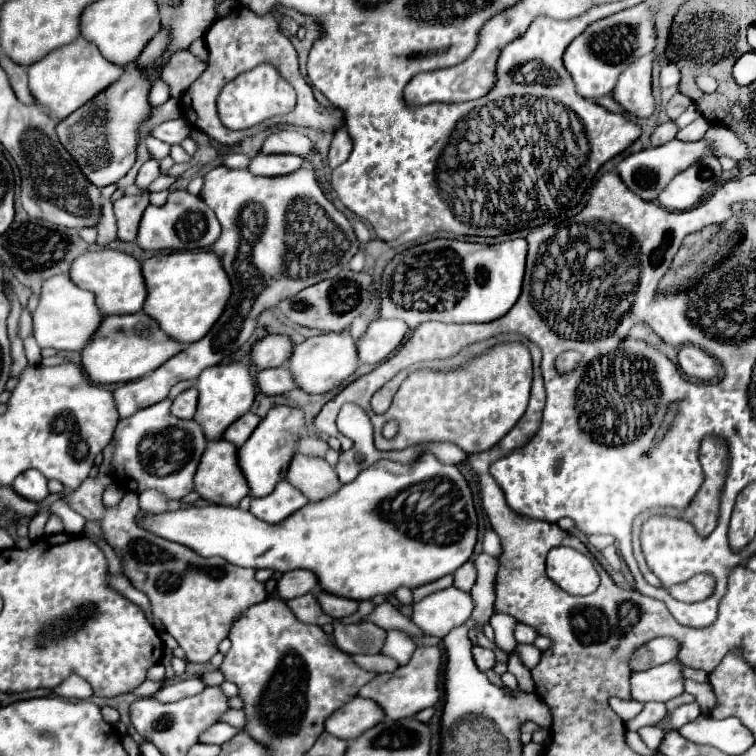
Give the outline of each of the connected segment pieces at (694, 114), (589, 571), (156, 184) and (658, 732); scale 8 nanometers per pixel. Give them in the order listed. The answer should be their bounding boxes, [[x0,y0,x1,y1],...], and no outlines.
[[676,102,700,128],[546,546,600,594],[148,174,176,192],[638,726,664,748]]

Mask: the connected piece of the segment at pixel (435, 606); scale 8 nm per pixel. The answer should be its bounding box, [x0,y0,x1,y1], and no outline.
[412,586,474,638]

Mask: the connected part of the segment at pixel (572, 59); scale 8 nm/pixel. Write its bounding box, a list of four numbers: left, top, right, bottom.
[564,2,656,100]

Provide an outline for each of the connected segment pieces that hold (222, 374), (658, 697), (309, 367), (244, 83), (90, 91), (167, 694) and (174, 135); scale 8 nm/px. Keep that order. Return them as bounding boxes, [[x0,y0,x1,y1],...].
[[194,362,256,440],[632,662,684,702],[288,332,358,394],[218,64,296,130],[28,36,124,120],[154,676,206,702],[150,118,190,144]]

